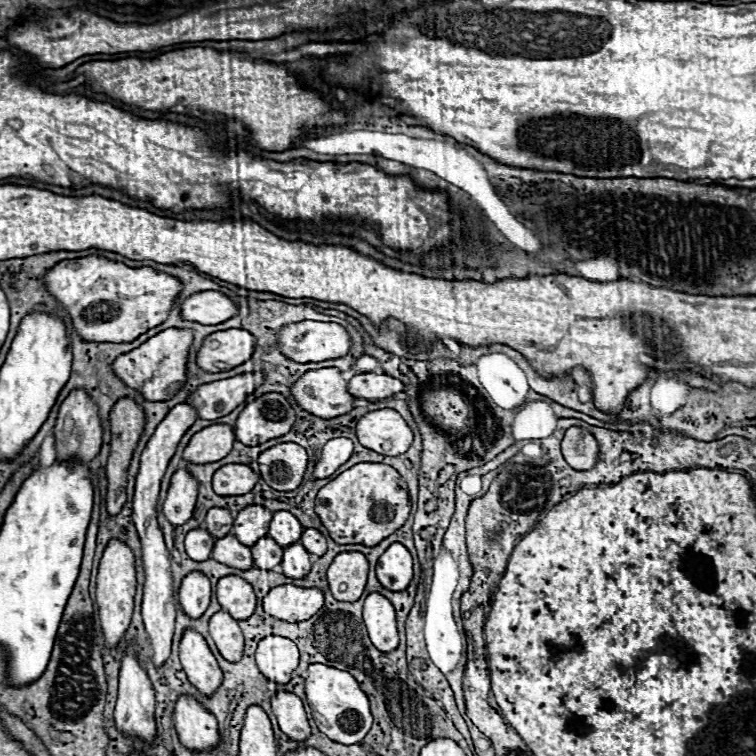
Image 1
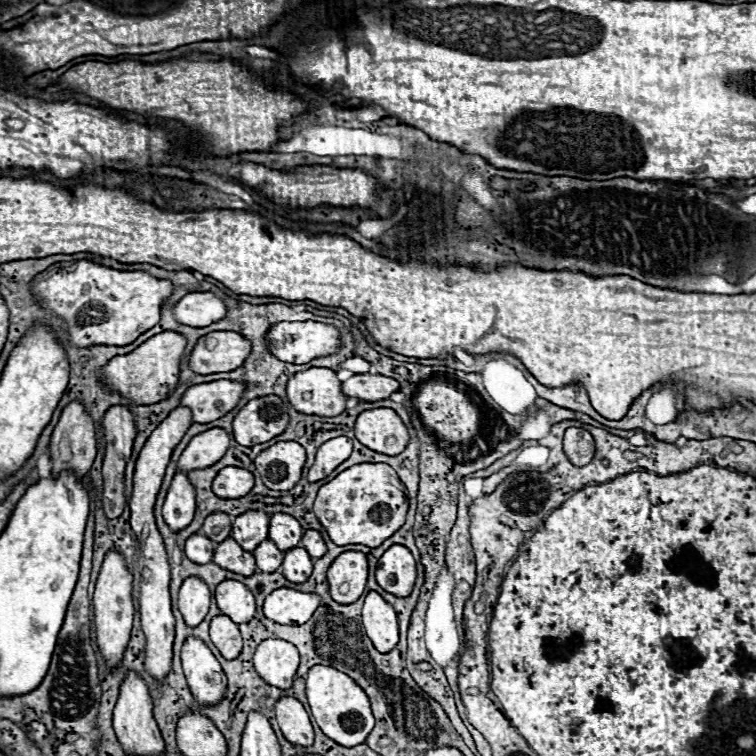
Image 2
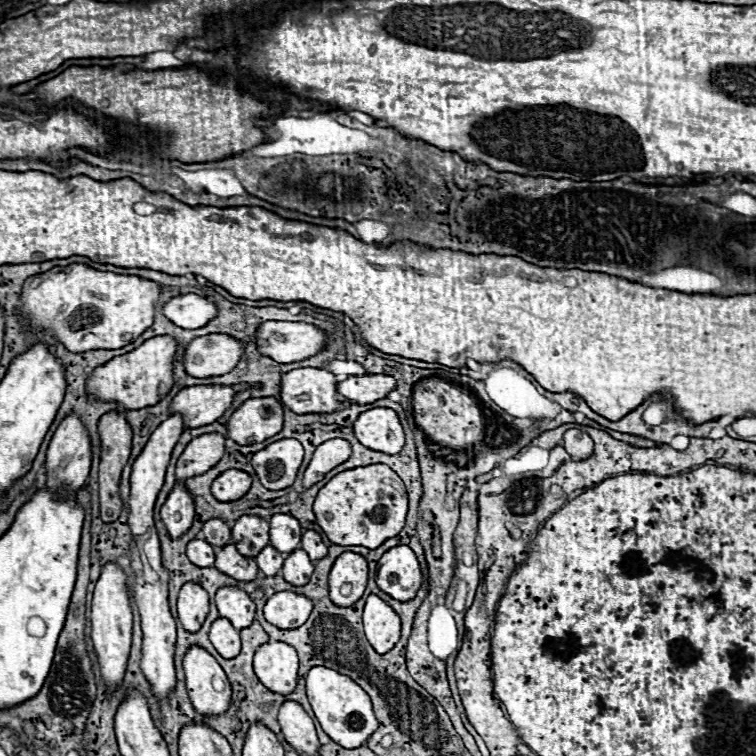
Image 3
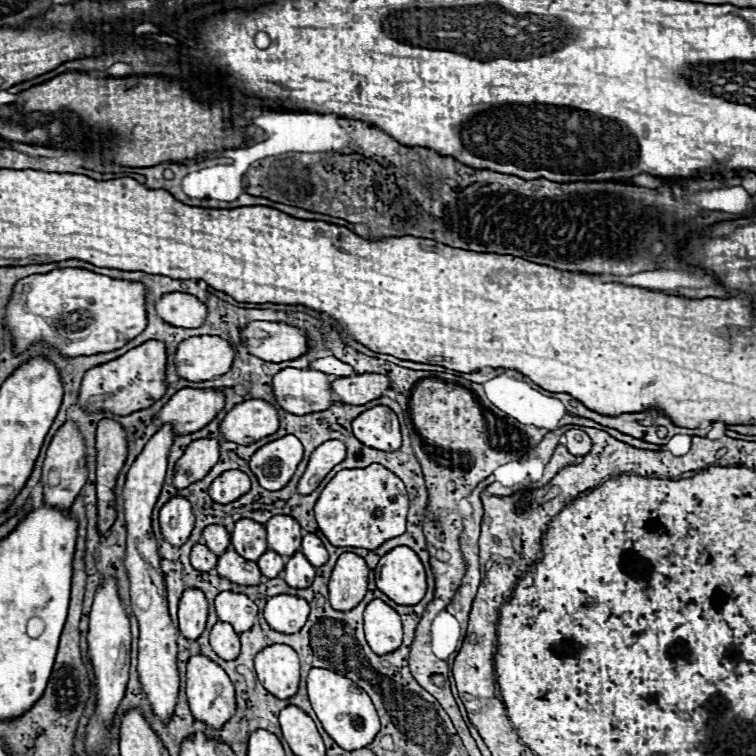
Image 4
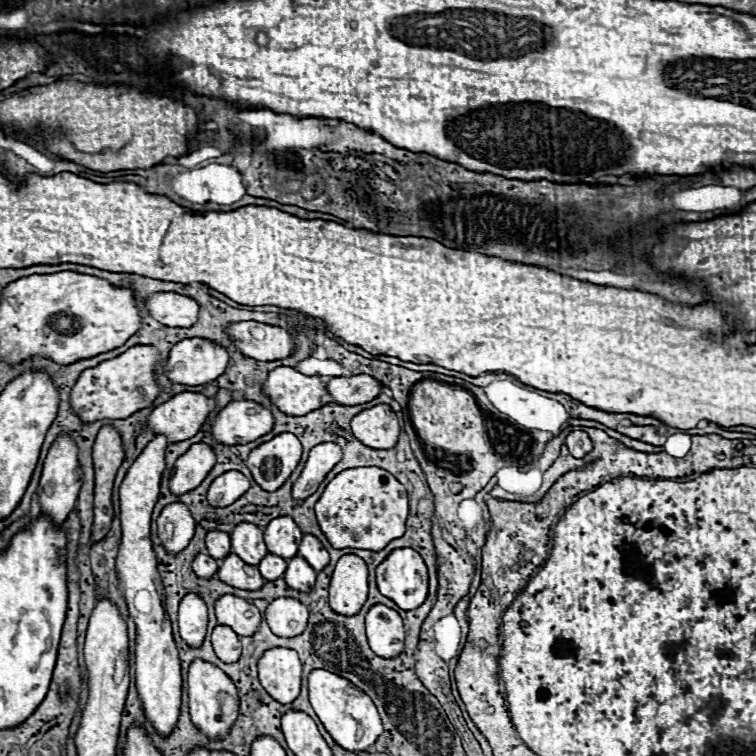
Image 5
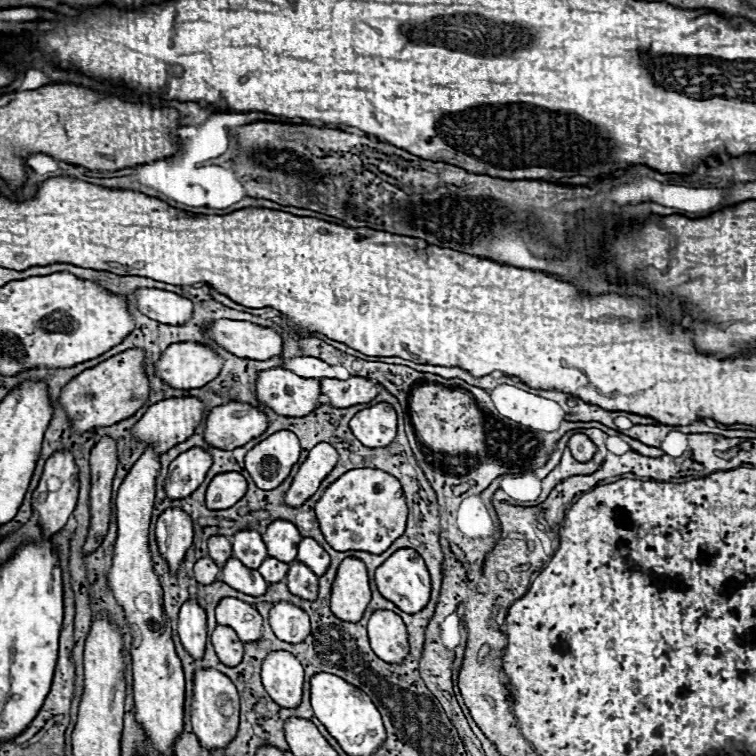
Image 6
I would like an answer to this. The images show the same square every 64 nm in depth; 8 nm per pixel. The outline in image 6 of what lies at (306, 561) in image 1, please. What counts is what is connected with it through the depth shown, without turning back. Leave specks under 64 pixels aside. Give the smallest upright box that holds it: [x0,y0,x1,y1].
[286,562,318,602]

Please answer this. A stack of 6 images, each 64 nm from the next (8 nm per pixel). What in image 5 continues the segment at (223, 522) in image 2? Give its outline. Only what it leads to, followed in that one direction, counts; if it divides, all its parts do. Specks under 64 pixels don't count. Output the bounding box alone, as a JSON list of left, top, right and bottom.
[206,530,230,560]

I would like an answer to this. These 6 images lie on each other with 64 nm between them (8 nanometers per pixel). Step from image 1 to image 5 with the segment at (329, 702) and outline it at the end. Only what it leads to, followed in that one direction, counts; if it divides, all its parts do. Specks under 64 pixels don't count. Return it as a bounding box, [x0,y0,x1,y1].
[308,670,384,752]

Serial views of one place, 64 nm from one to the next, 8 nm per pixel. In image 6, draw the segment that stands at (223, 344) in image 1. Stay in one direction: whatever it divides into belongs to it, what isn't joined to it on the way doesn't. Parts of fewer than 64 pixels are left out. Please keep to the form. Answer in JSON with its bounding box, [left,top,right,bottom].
[154,342,222,390]

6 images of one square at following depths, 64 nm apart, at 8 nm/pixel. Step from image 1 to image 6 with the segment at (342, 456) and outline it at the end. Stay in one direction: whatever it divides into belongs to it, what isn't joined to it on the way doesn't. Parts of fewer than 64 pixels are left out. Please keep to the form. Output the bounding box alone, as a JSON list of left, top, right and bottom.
[284,442,338,508]

